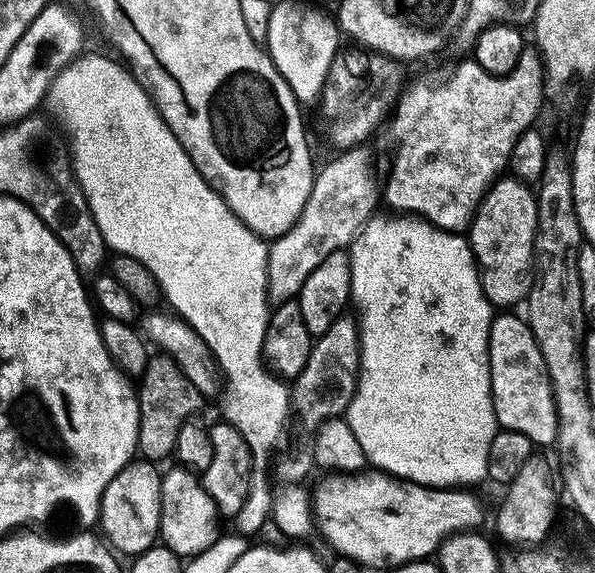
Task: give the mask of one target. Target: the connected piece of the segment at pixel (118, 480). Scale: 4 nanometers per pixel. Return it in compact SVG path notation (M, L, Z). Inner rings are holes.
M145 459L131 461L119 470L112 483L102 492L101 532L111 550L119 554L137 555L152 548L160 537L161 514L162 473L155 462Z

